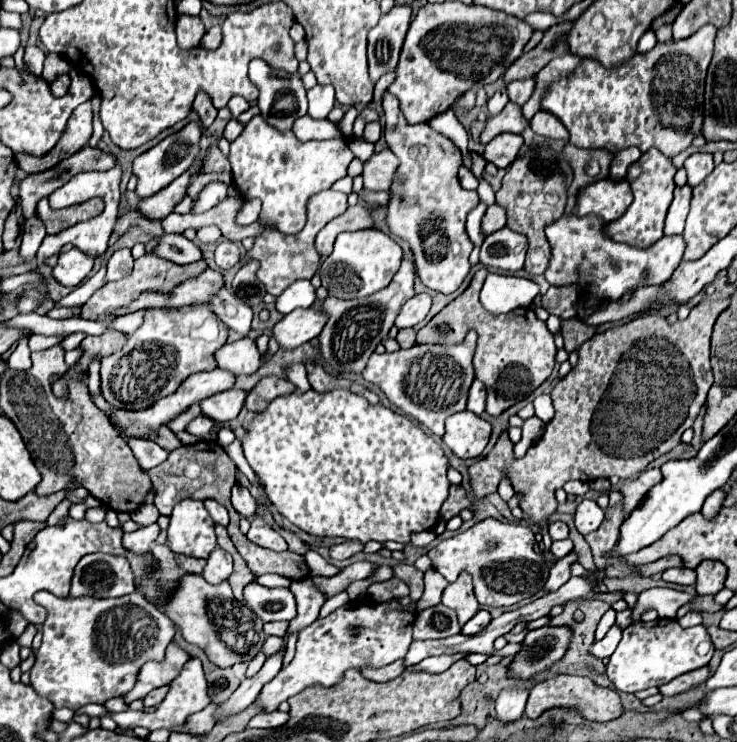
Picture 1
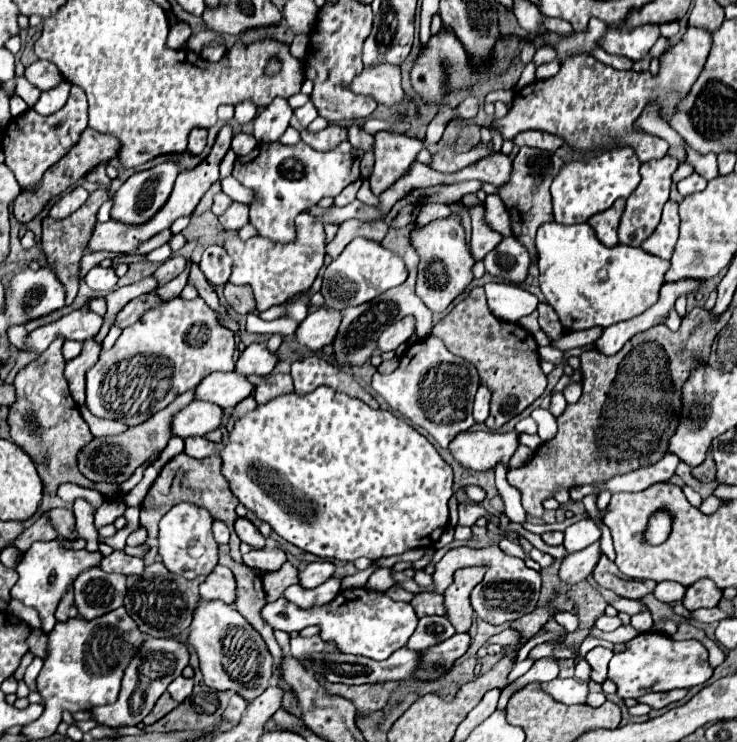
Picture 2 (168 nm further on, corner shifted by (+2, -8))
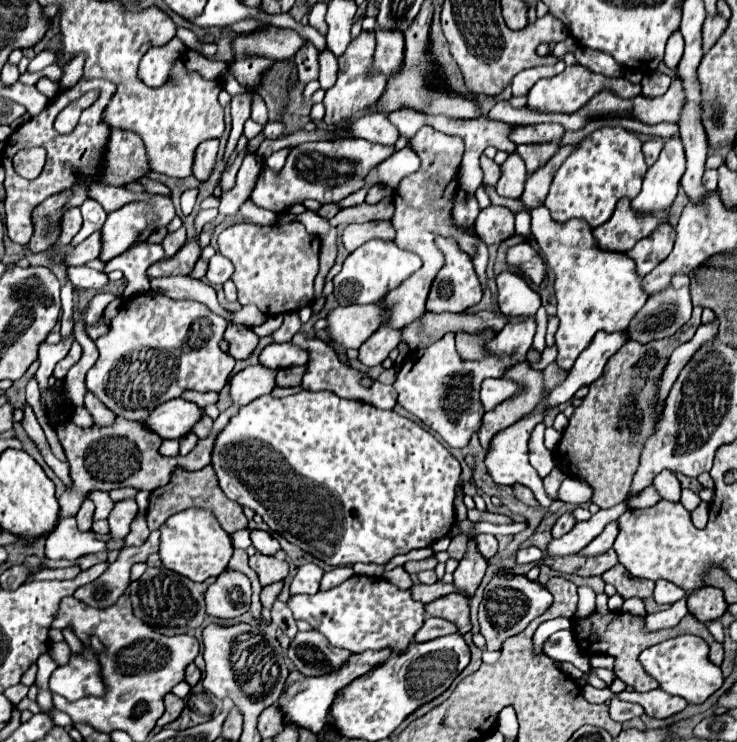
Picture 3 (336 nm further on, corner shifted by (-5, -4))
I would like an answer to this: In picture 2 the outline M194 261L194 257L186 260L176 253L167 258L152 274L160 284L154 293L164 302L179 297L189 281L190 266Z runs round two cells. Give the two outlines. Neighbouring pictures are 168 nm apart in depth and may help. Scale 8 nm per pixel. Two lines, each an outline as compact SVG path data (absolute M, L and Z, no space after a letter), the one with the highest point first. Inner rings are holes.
M174 253L171 257L161 263L159 268L157 268L157 271L152 275L158 280L158 284L163 286L164 284L167 284L167 282L177 278L177 276L186 268L186 264L187 260L183 256Z
M194 257L189 258L189 260L187 260L186 268L184 269L184 271L179 274L177 278L174 278L172 281L167 282L167 284L158 286L154 293L162 300L164 300L164 302L179 297L182 290L189 281L188 276L191 273L190 266L194 261Z

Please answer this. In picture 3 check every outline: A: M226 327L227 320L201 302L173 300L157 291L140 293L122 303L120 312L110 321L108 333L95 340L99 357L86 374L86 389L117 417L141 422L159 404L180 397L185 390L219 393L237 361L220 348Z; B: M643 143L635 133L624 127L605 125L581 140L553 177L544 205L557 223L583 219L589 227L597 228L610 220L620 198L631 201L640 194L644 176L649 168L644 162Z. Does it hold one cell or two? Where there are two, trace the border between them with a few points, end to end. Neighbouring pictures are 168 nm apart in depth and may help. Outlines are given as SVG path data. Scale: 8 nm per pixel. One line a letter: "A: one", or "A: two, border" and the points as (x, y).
A: one
B: one

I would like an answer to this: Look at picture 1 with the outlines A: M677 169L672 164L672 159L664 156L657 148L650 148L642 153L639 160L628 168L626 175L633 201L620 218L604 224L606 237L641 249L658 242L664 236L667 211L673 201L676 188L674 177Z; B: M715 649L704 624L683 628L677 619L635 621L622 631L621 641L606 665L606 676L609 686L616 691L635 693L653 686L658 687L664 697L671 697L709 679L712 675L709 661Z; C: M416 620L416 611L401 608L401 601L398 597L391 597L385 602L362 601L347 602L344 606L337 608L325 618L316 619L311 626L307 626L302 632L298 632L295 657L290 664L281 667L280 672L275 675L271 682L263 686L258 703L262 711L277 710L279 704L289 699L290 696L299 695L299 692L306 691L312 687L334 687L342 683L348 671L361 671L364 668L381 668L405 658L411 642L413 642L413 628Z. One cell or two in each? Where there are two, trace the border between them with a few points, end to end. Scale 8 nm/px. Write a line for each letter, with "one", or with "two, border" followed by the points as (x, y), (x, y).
A: one
B: two, border (708, 665), (706, 664), (677, 675), (669, 682), (658, 687)
C: one

